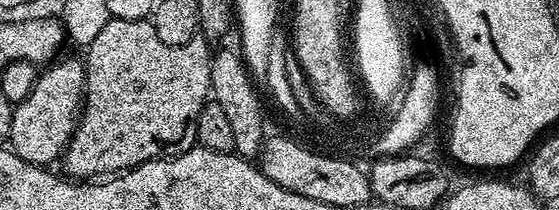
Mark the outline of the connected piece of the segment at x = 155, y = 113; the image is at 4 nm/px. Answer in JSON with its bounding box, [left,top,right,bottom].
[62,18,212,179]

